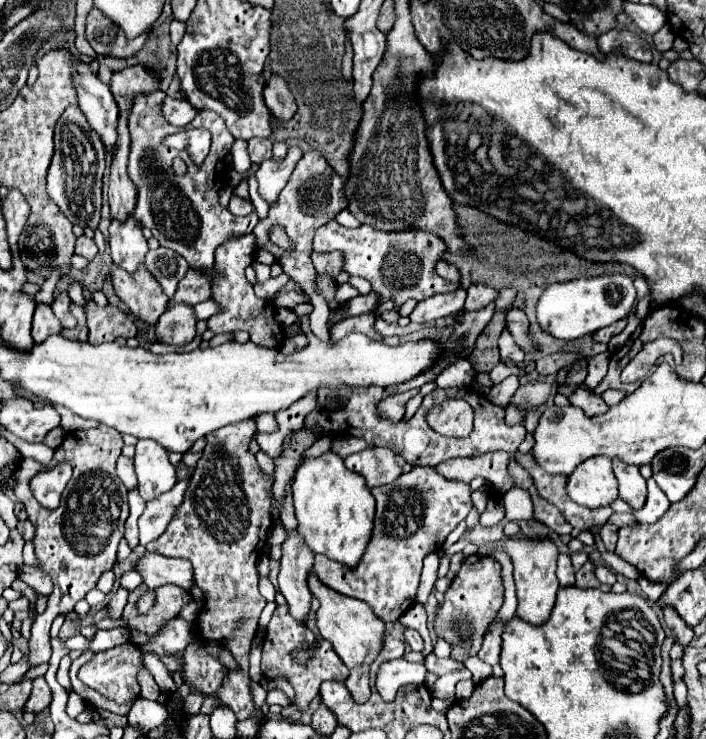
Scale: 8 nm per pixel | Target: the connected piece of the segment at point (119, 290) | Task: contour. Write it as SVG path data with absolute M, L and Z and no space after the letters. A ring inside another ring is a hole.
M110 262L110 278L114 292L120 300L144 322L156 324L160 314L164 314L168 296L162 292L160 284L148 274L144 264L136 272L126 272L118 264Z

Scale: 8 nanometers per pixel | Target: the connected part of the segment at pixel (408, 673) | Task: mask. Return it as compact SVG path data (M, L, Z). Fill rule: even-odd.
M404 658L390 660L390 662L384 662L378 670L376 690L388 702L396 696L400 686L404 686L404 684L424 684L424 676L426 676L424 664L412 664Z

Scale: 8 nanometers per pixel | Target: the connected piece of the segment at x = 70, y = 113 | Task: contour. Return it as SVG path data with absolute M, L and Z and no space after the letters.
M76 104L68 106L56 124L54 156L48 168L46 192L72 224L80 224L82 228L90 226L92 230L98 226L102 210L104 166L106 166L106 150L100 136L92 130L84 112L80 112Z

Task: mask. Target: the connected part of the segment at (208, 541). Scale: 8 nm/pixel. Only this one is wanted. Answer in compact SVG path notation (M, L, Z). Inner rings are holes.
M248 418L206 436L206 448L190 474L192 480L186 488L184 502L176 508L166 532L146 546L150 552L180 556L192 562L194 578L206 594L206 604L196 620L200 636L206 642L226 646L240 664L240 672L228 672L218 690L220 704L232 708L238 720L254 714L248 690L248 648L266 604L258 592L256 560L272 528L272 476L260 470L254 454L248 450L254 434L256 420ZM238 620L242 624L236 624Z

